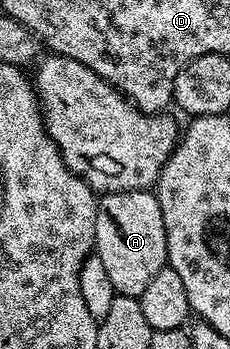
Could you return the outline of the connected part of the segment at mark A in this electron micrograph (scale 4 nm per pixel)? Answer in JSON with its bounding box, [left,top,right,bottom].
[94,190,168,298]

